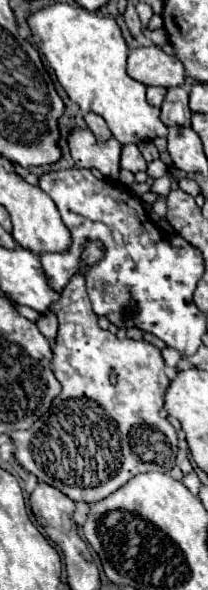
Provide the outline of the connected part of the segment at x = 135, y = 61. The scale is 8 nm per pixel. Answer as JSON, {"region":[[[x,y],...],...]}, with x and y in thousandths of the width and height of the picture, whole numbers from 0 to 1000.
{"region":[[[663,80],[615,93],[615,127],[692,144],[856,147],[885,141],[885,110],[769,80]]]}

